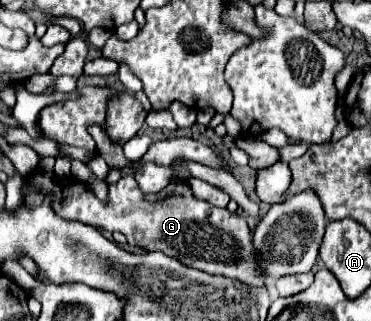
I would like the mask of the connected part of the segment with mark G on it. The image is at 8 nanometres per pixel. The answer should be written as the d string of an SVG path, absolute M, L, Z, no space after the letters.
M35 170L25 182L31 182L33 186L25 198L25 204L41 204L43 196L49 192L53 194L53 210L67 220L79 220L107 232L123 232L131 246L139 246L143 250L161 250L163 254L209 274L221 274L249 286L267 286L267 276L261 272L261 262L255 256L253 234L247 226L247 220L239 214L231 214L225 208L195 200L185 180L171 182L167 188L163 188L163 192L143 196L135 184L135 178L127 176L109 186L107 204L97 200L89 186L77 180L57 180L55 174Z

